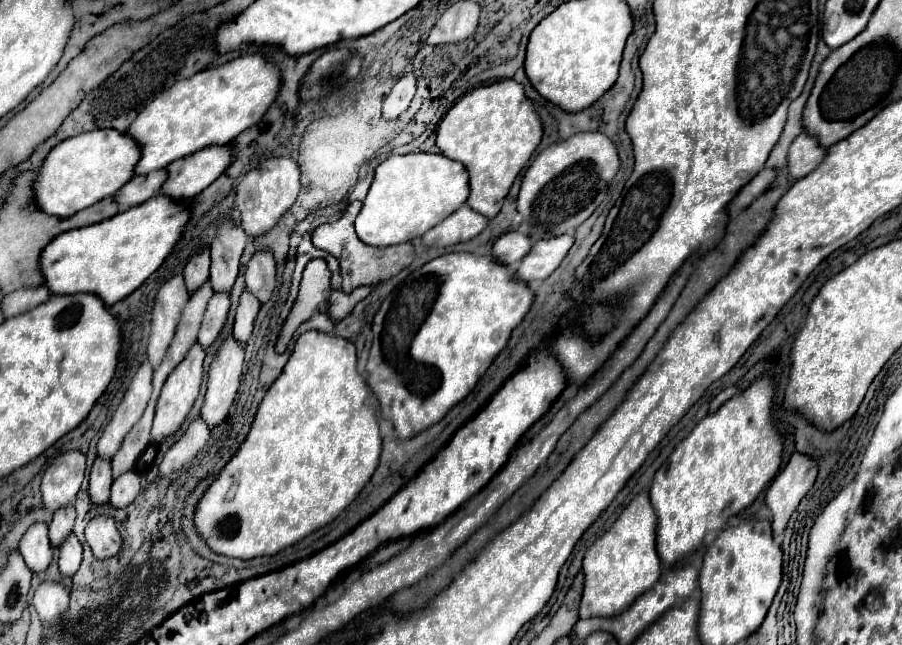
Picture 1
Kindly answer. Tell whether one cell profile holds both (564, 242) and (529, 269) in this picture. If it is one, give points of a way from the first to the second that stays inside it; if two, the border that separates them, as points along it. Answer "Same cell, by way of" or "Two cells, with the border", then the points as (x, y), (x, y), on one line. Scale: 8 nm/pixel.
Same cell, by way of (546, 258)

